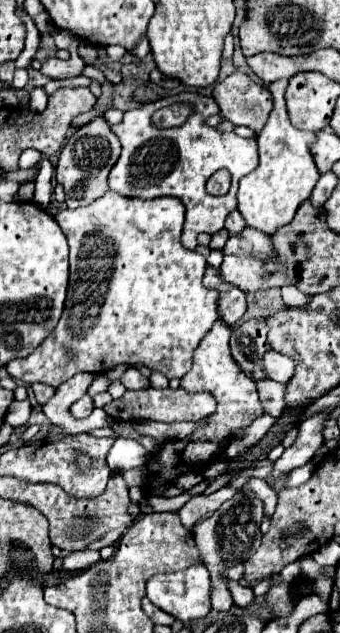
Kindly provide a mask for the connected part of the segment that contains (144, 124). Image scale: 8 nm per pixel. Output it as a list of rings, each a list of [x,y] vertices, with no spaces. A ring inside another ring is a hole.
[[[183,91],[179,95],[171,95],[155,103],[131,109],[125,113],[119,125],[111,127],[111,131],[119,137],[123,151],[119,161],[109,173],[109,189],[125,197],[141,197],[141,199],[153,199],[161,195],[179,197],[187,209],[183,235],[181,235],[181,243],[187,249],[197,247],[199,233],[217,233],[219,229],[223,229],[227,213],[231,213],[231,209],[237,207],[235,197],[237,197],[239,179],[257,167],[255,139],[239,137],[233,131],[221,133],[205,123],[209,115],[219,115],[219,113],[221,109],[211,97],[193,91]],[[179,101],[191,103],[195,107],[195,113],[179,129],[155,129],[151,125],[151,115],[157,109]],[[219,169],[227,169],[231,173],[231,189],[223,197],[213,197],[205,191],[205,181]]]

